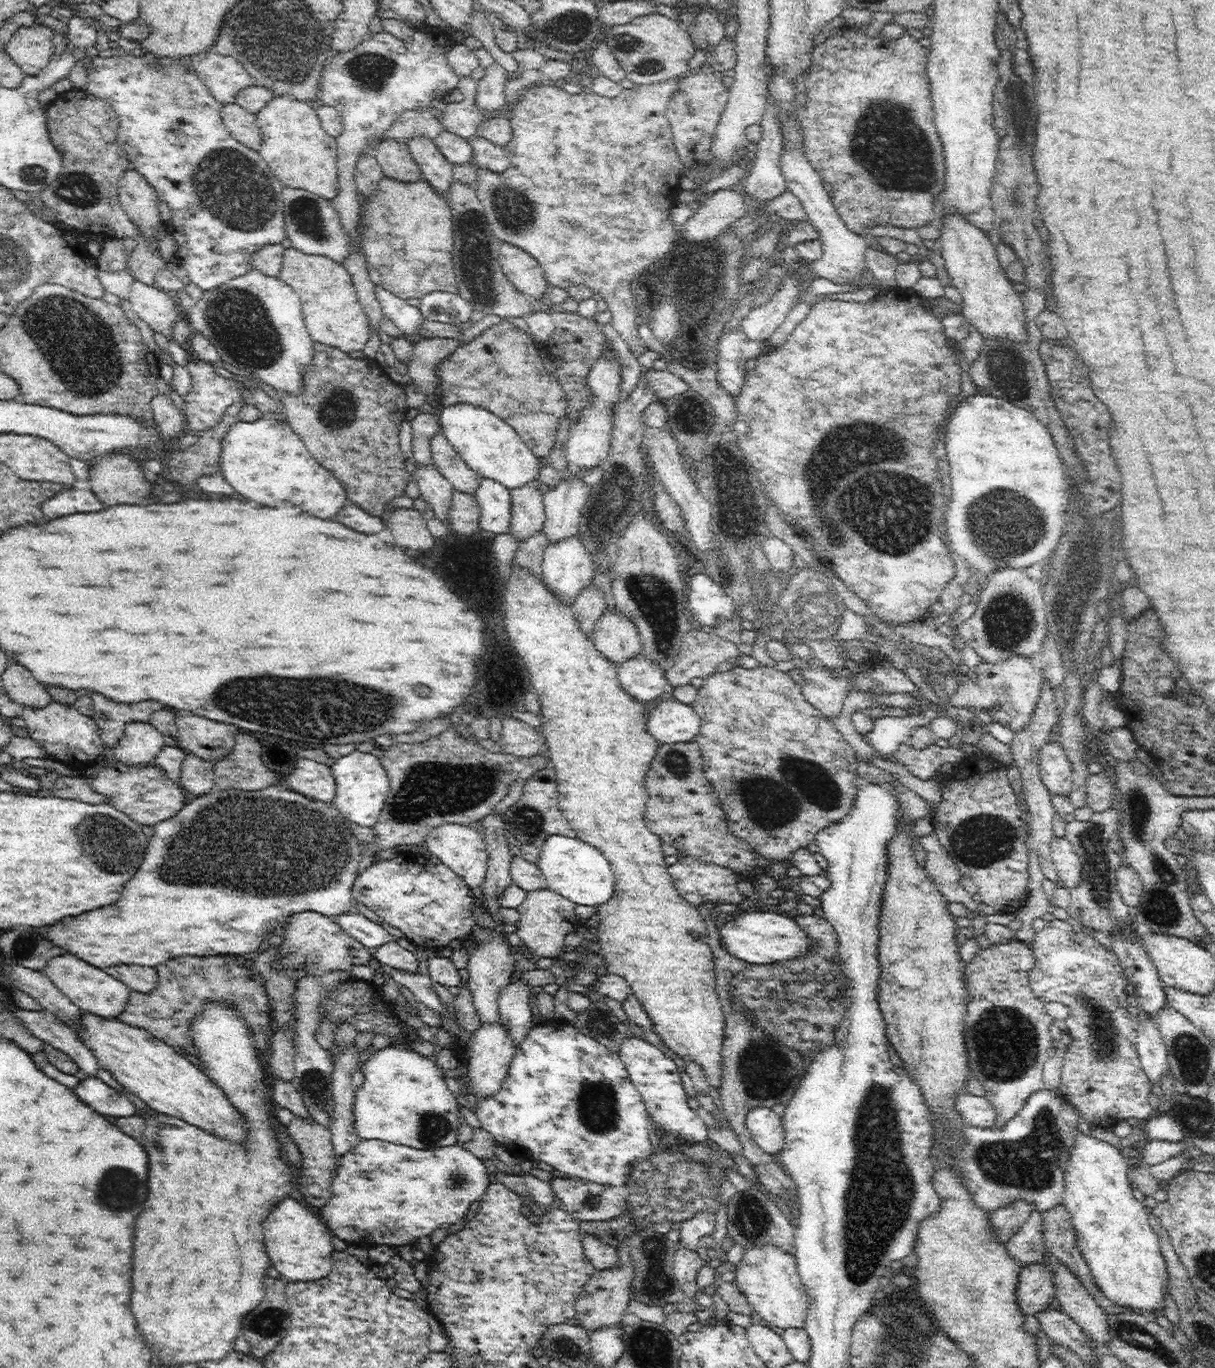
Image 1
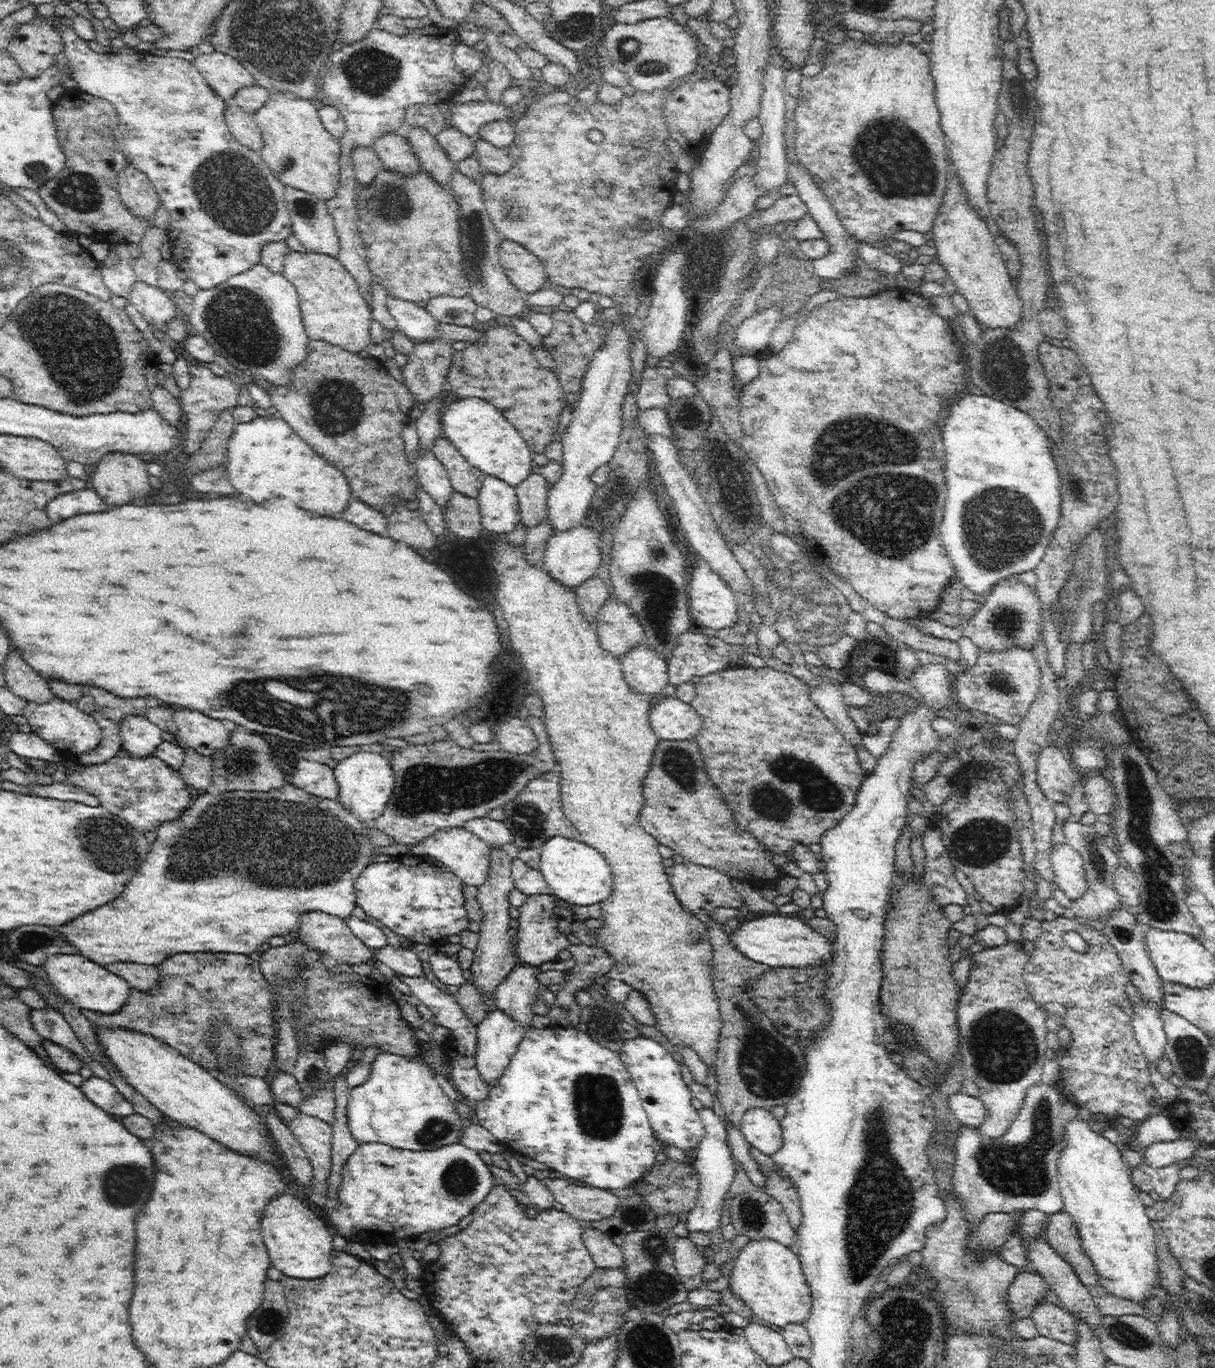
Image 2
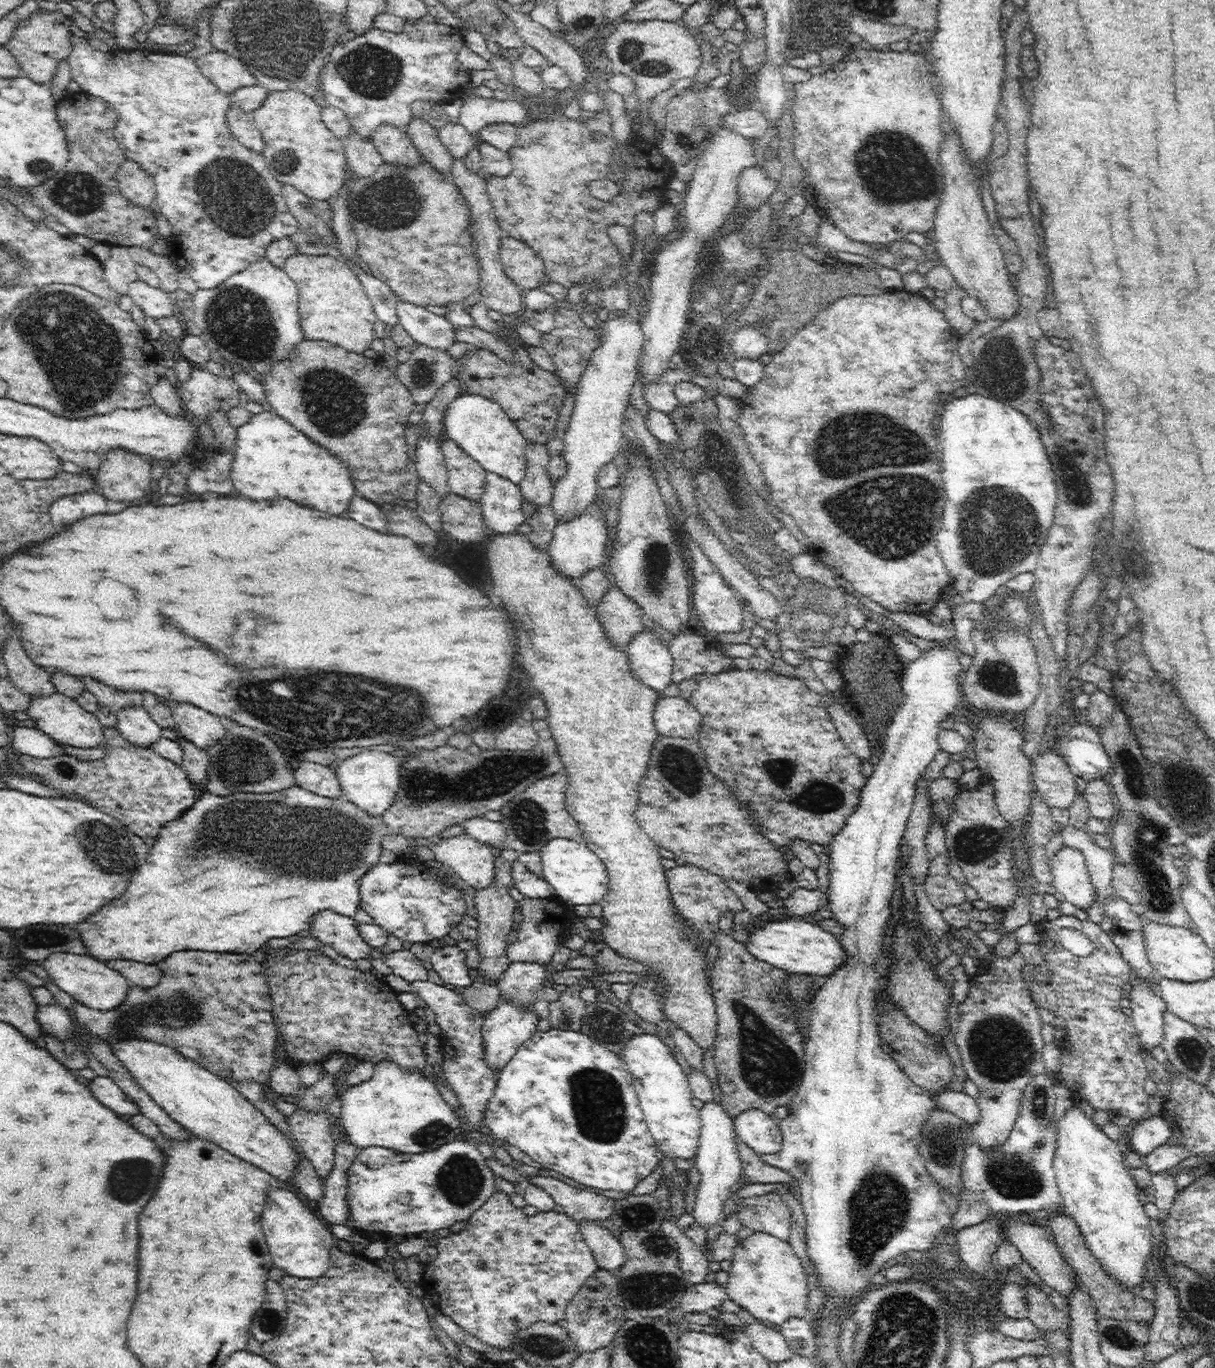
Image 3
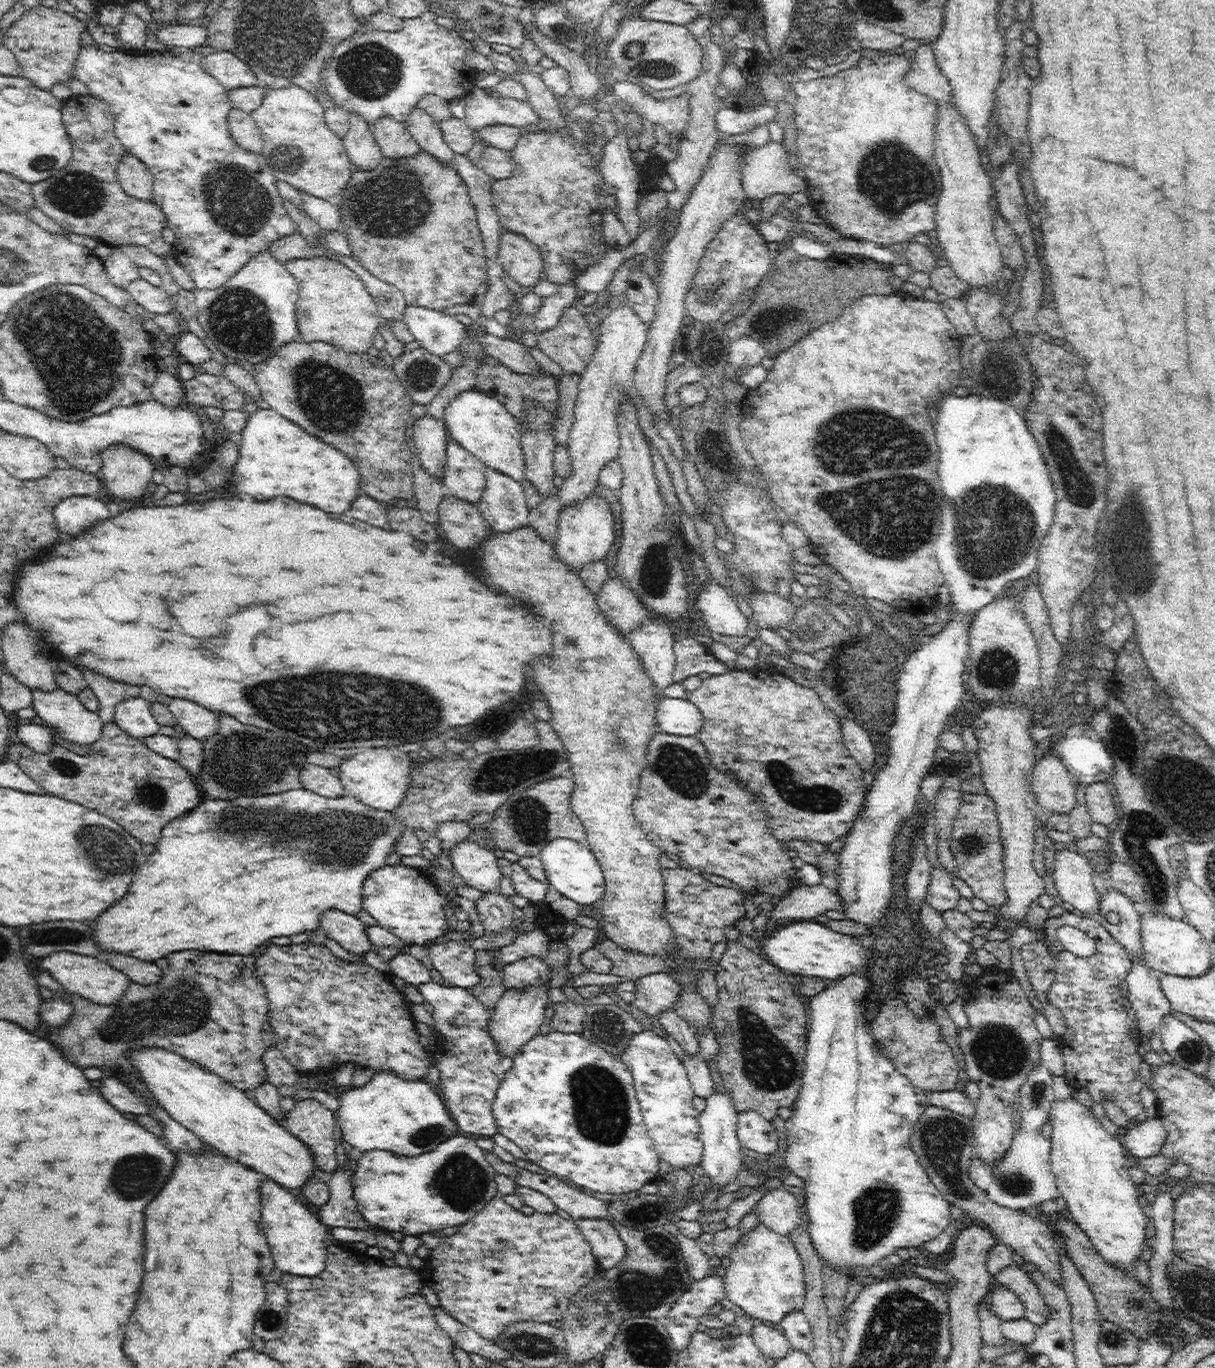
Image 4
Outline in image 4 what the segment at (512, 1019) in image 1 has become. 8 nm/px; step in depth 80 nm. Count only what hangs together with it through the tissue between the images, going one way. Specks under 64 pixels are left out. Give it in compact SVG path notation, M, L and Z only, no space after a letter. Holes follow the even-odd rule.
M529 956L503 966L502 981L508 989L523 989L532 985L546 985L550 967L540 958Z

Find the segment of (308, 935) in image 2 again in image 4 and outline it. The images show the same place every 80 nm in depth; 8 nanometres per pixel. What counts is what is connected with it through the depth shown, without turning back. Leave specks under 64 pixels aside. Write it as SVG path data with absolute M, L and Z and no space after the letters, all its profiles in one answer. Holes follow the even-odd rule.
M338 909L326 910L318 928L324 932L326 939L336 940L350 953L364 956L369 950L375 949L366 935L366 924L356 915Z

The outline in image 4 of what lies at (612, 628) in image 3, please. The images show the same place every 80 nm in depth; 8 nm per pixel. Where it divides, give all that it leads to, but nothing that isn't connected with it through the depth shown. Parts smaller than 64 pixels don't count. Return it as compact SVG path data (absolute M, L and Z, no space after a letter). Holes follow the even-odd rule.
M618 578L606 581L597 594L597 604L610 625L626 635L647 621L649 612L639 601L639 596Z

